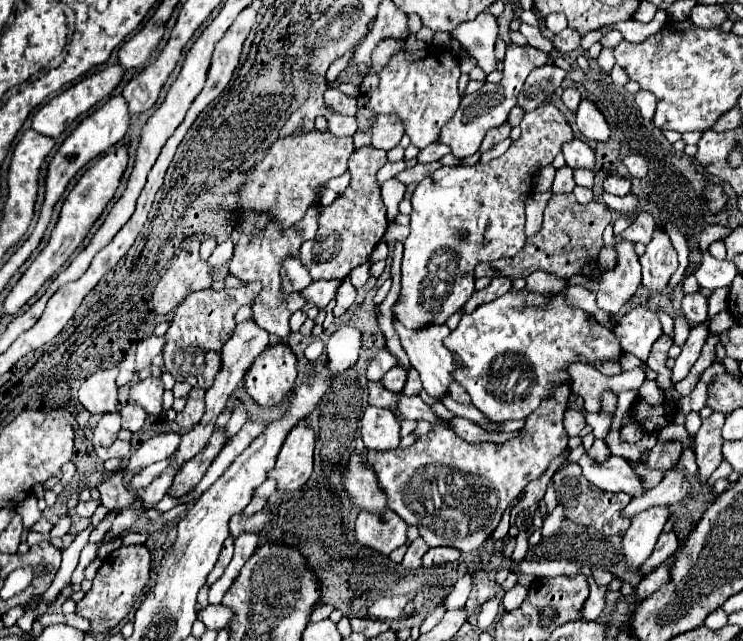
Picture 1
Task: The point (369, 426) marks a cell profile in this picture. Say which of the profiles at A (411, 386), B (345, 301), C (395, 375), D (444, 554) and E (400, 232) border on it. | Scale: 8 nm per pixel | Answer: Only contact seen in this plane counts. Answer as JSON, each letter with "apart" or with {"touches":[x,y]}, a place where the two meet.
{"A":"apart","B":"apart","C":"apart","D":"apart","E":"apart"}

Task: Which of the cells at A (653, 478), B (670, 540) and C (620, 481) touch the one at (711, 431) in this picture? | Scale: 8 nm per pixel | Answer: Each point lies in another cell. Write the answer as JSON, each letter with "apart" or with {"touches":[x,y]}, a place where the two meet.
{"A":"apart","B":"apart","C":"apart"}

